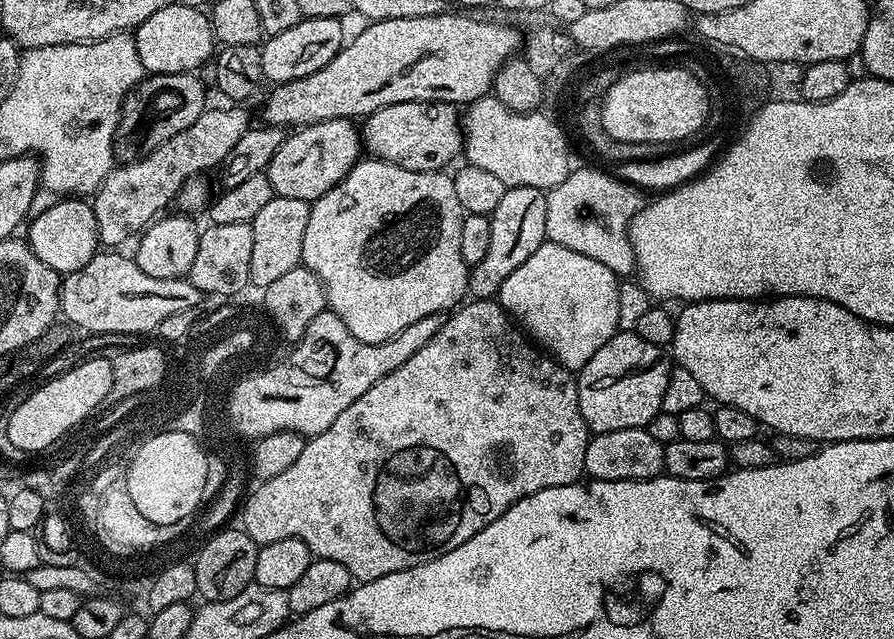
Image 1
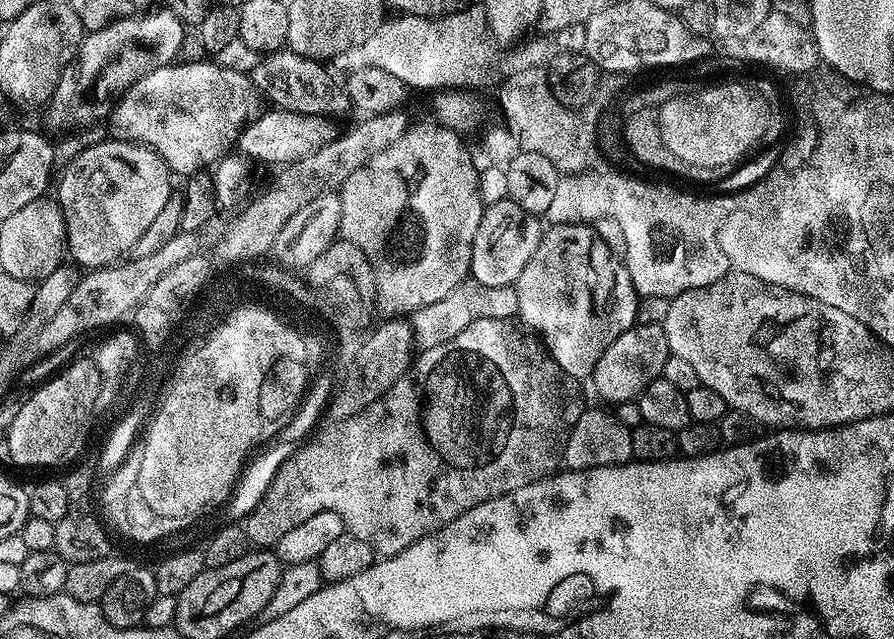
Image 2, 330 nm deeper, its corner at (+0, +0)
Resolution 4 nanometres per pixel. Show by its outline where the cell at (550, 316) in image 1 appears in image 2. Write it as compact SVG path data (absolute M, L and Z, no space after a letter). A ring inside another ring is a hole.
M558 224L549 227L541 235L534 258L526 262L526 270L518 274L514 285L518 294L518 320L525 329L531 330L542 341L548 353L578 381L591 377L598 358L610 350L610 342L636 324L636 301L634 282L621 257L610 254L606 242L595 227L583 224Z

